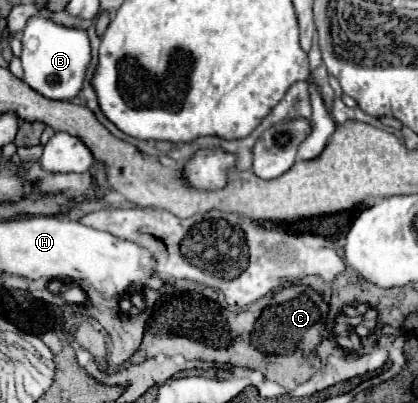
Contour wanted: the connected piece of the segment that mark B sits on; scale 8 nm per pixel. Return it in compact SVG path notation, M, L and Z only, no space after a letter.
M30 18L22 32L22 68L24 82L38 94L50 100L72 100L84 80L86 66L90 62L90 42L84 30L64 28L46 18Z

